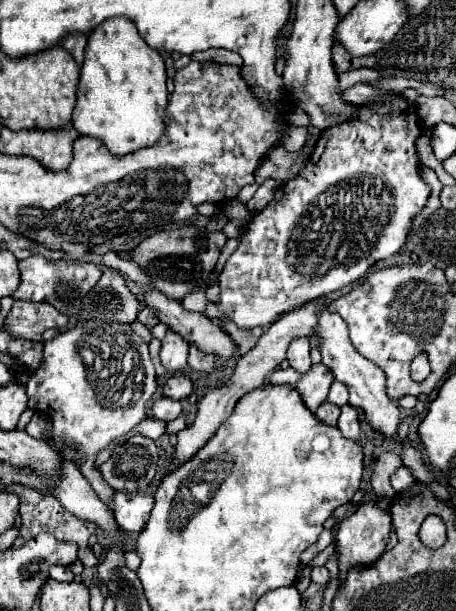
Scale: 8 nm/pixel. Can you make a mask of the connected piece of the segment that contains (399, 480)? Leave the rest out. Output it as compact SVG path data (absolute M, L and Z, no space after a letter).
M401 466L401 468L399 468L397 472L393 472L393 476L391 476L391 486L393 486L395 492L401 492L401 490L409 488L413 482L415 482L415 478L413 478L413 474L411 474L411 470L409 470L407 466Z

